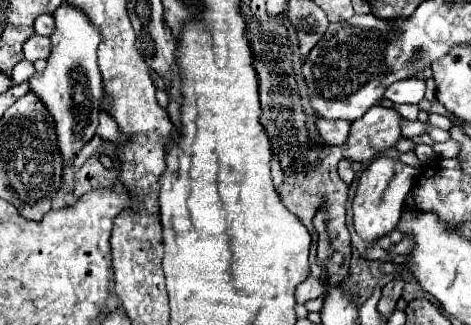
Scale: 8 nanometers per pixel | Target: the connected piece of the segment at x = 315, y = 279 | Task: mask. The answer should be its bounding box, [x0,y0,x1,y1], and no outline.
[297,265,323,303]

